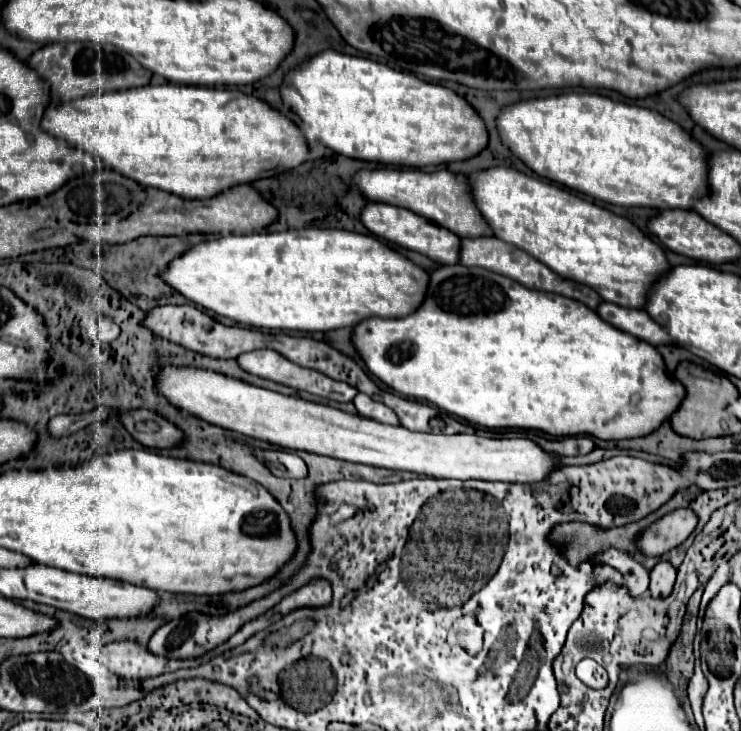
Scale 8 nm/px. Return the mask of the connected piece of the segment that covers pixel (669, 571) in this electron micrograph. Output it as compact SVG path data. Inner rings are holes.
M660 561L650 571L650 595L652 597L668 597L672 593L674 581L676 581L676 569L670 563Z

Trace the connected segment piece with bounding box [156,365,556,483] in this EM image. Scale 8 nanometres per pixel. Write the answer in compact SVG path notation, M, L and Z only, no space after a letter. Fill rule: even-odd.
M162 367L156 373L156 389L172 405L186 409L212 425L262 439L284 449L308 451L340 461L410 471L438 479L482 479L508 483L536 483L548 477L548 473L556 467L556 455L542 451L530 439L490 439L466 433L416 433L402 425L384 425L328 405L280 395L204 369Z

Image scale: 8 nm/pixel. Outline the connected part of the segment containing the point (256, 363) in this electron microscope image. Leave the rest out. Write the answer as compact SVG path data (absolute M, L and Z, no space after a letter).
M258 349L258 351L250 351L250 353L244 353L238 357L238 363L244 371L252 373L252 375L258 375L258 377L264 377L264 379L272 379L276 383L282 383L282 385L288 385L288 387L294 387L298 391L310 391L310 393L316 393L320 397L328 397L332 401L340 401L340 403L348 403L354 399L354 395L358 393L356 387L344 383L344 381L336 381L336 379L330 379L328 375L320 373L320 371L312 371L312 369L306 369L306 367L300 367L288 359L284 359L280 353L276 351L270 351L270 349Z

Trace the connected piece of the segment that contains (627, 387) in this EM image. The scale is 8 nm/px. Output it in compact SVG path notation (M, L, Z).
M444 265L438 271L430 275L430 289L426 293L426 299L418 311L414 311L408 317L400 319L382 319L382 317L370 317L354 327L354 347L362 355L366 367L370 373L374 373L380 381L396 389L398 393L412 397L416 401L432 403L452 415L458 415L460 419L466 419L474 427L486 427L486 429L536 429L544 431L554 437L568 437L568 435L592 435L604 441L610 439L634 439L640 435L648 435L648 431L656 431L660 423L672 417L672 413L680 407L682 399L686 397L684 385L666 369L666 363L660 355L660 351L646 341L640 341L610 323L604 323L596 311L588 309L584 303L556 295L556 293L542 293L528 289L520 285L518 281L512 281L510 277L492 273L482 267L464 267L464 265Z

